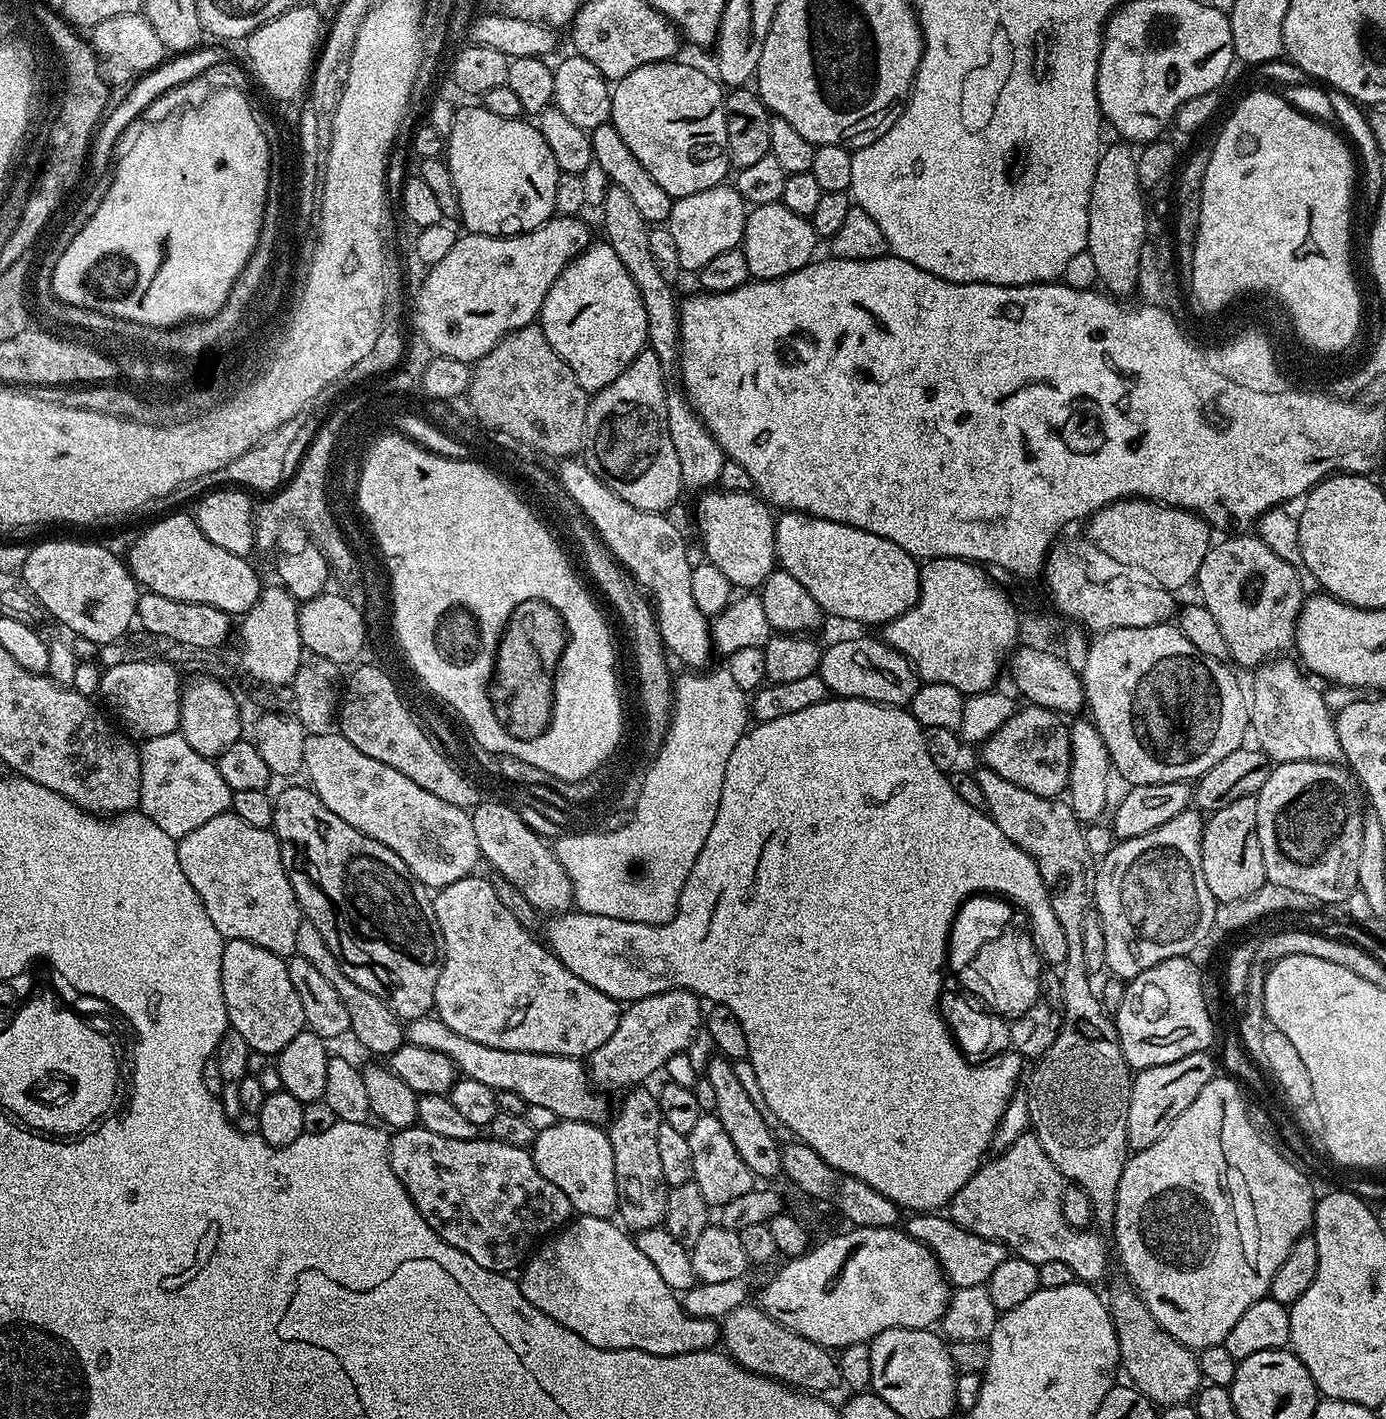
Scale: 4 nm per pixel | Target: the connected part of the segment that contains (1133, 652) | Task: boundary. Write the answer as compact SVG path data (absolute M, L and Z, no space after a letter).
M1175 623L1155 624L1145 628L1115 628L1109 632L1101 632L1088 645L1086 654L1086 666L1082 669L1082 679L1084 681L1084 699L1086 708L1090 714L1090 720L1096 725L1098 734L1101 735L1102 742L1105 743L1109 752L1111 767L1115 775L1120 775L1125 780L1125 785L1134 784L1161 784L1162 782L1185 782L1195 781L1203 772L1210 770L1214 762L1222 762L1226 754L1234 754L1245 743L1244 735L1247 737L1250 732L1250 704L1246 699L1246 692L1240 689L1240 684L1236 681L1236 676L1231 672L1224 660L1215 660L1202 650L1190 643L1179 630Z

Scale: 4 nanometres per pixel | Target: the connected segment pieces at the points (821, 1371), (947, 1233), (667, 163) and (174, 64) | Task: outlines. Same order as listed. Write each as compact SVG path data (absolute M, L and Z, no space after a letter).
M752 1302L744 1303L736 1310L731 1310L730 1314L722 1320L722 1348L747 1372L755 1372L757 1376L767 1376L769 1380L775 1380L796 1390L803 1390L808 1394L828 1394L824 1392L830 1391L835 1384L841 1383L840 1365L837 1357L829 1349L802 1338L797 1332L790 1331L774 1318L767 1316Z
M922 1212L909 1215L907 1220L908 1235L925 1244L936 1255L940 1269L944 1271L944 1278L953 1289L979 1284L987 1285L990 1274L994 1274L994 1269L1000 1263L1006 1262L1006 1258L1010 1255L1005 1244L999 1244L990 1238L978 1238L978 1234L970 1234L970 1230L962 1230L962 1226L949 1220L947 1215Z
M671 59L638 66L638 70L630 70L630 74L626 74L626 78L615 81L614 87L611 89L612 113L610 119L610 123L618 130L622 142L630 150L630 154L634 154L634 158L638 158L638 162L642 162L642 167L649 172L650 178L654 178L654 182L658 182L658 186L662 186L662 190L666 190L666 194L670 194L673 198L698 194L698 190L710 190L714 186L725 183L730 176L726 114L724 113L725 89L715 75L707 76L702 69L695 68L692 64L676 63L675 59Z
M218 44L215 45L216 48L207 48L207 46L201 46L197 49L191 49L185 51L181 54L173 55L169 57L163 64L158 67L153 68L148 73L143 73L126 91L126 96L103 117L101 124L97 127L96 131L93 133L92 142L89 145L89 155L88 155L88 170L89 173L92 172L93 176L96 178L104 179L109 175L113 165L113 147L118 140L118 136L124 132L124 130L133 125L136 122L136 118L139 118L145 113L148 106L150 106L155 100L157 100L161 95L168 92L170 89L186 82L187 80L197 77L199 74L206 74L208 70L216 67L218 64L224 63L230 56L229 52L225 49L225 45Z

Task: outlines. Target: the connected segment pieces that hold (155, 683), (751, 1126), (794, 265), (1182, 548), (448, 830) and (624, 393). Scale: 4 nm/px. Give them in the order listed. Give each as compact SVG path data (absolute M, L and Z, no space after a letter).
M124 660L103 669L99 695L104 696L105 702L116 711L115 719L120 719L133 737L142 736L147 741L179 729L181 691L182 679L174 665L164 660Z
M713 1055L713 1060L708 1064L706 1079L710 1086L714 1086L714 1102L716 1110L714 1115L722 1126L726 1126L726 1134L730 1134L730 1142L734 1142L738 1149L738 1158L750 1166L753 1177L780 1176L780 1153L782 1151L781 1141L776 1141L777 1133L770 1126L766 1126L762 1113L755 1108L753 1100L747 1096L742 1082L738 1082L738 1076L734 1074L732 1064L723 1056Z
M757 204L745 215L742 247L749 277L773 280L813 263L817 255L816 243L818 237L812 228L811 219L794 214L794 210L785 204Z
M1143 498L1115 500L1099 508L1088 517L1086 527L1087 539L1110 558L1169 590L1184 588L1195 581L1198 566L1202 566L1202 558L1206 558L1210 547L1208 521L1185 508Z
M331 730L322 734L306 736L303 771L308 772L309 781L307 780L307 783L312 791L318 794L318 798L326 806L326 810L334 810L334 814L338 814L338 818L342 818L342 822L350 822L350 826L354 826L354 830L382 842L382 846L386 846L390 850L394 850L394 854L398 854L398 858L402 858L402 862L406 862L406 866L412 871L414 878L418 878L418 882L422 882L425 888L439 890L450 886L450 882L458 882L458 878L466 878L477 871L476 863L479 865L482 857L478 850L478 838L474 838L474 822L471 815L465 809L450 806L450 802L442 802L442 798L430 794L430 790L422 790L422 786L410 782L410 778L406 778L406 774L398 774L398 770L386 766L386 762L378 762L378 758L370 758L367 754L362 754L362 750L358 750L358 746L353 746L346 737L340 735L339 731Z
M651 350L639 352L630 362L630 366L626 366L626 370L622 370L622 374L618 374L618 378L610 382L610 386L589 399L582 449L582 459L588 469L603 484L610 486L610 490L614 490L618 498L630 502L630 506L638 506L638 510L661 514L667 513L667 508L682 495L678 457L667 428L667 387L664 376L666 370Z

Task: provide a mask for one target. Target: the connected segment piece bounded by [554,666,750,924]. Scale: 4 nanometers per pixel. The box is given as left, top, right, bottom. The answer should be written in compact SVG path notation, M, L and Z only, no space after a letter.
M726 666L714 668L688 670L683 673L685 676L675 677L672 720L660 760L648 776L635 824L624 831L612 826L609 832L572 832L555 838L554 851L562 870L566 870L566 878L570 878L572 898L579 911L643 924L665 924L674 918L682 886L686 886L686 878L690 878L690 870L694 870L694 862L698 862L698 854L702 854L702 846L706 846L710 826L714 826L730 750L738 746L750 727L749 697L735 684L734 678L730 678Z

